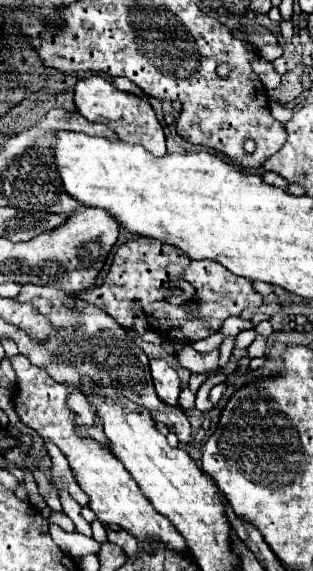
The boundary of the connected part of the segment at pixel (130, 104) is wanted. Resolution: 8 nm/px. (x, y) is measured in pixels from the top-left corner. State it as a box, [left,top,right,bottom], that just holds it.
[74,76,166,156]

